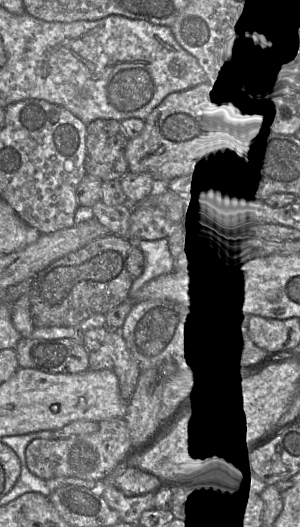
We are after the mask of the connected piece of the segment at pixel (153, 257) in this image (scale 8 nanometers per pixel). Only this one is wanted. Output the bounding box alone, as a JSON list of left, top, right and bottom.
[129,239,173,300]

